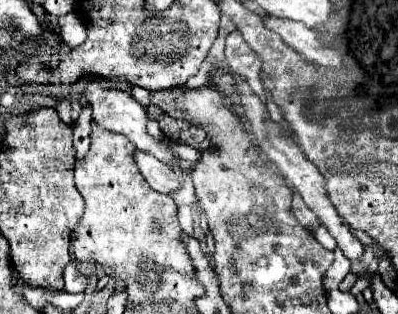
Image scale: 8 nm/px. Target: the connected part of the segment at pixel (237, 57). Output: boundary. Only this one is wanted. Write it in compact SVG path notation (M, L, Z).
M234 31L226 37L226 63L230 65L230 69L236 75L242 75L248 81L252 91L266 105L266 91L264 91L262 81L260 81L262 59L258 59L258 55L246 45L244 37L238 31Z

